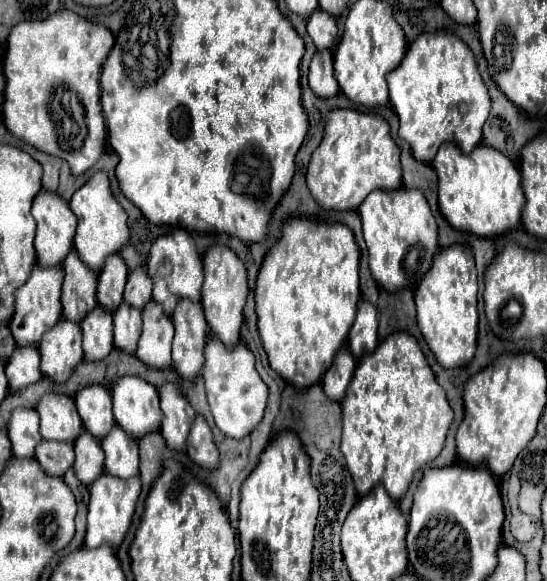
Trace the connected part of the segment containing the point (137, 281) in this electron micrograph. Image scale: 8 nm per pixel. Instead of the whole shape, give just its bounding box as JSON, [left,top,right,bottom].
[124,264,152,308]

